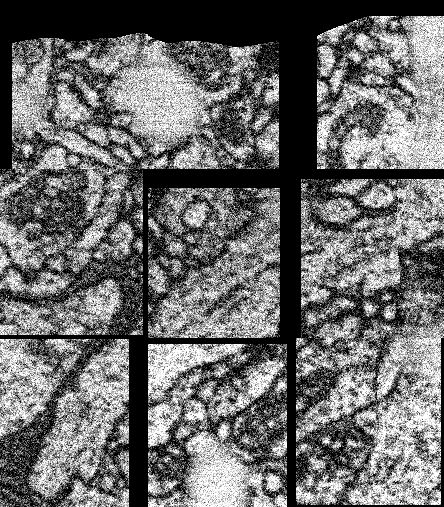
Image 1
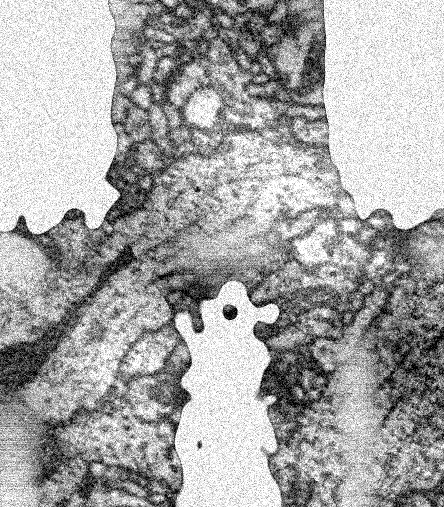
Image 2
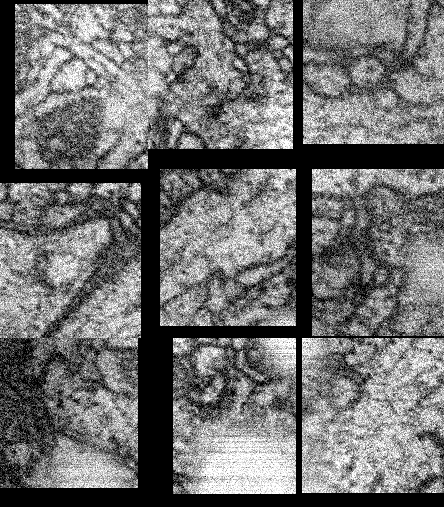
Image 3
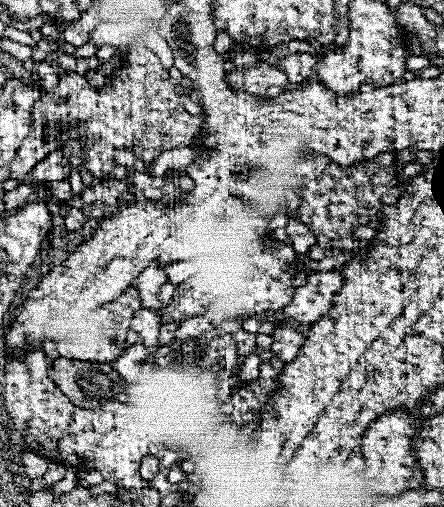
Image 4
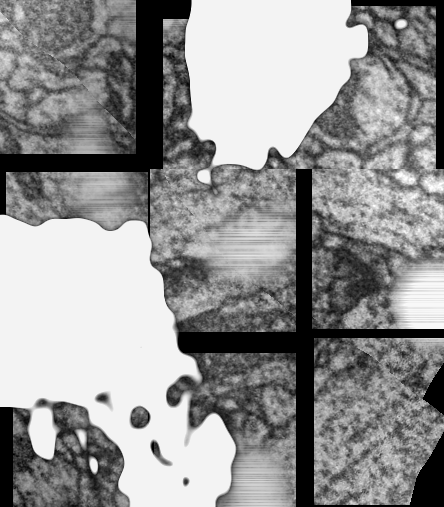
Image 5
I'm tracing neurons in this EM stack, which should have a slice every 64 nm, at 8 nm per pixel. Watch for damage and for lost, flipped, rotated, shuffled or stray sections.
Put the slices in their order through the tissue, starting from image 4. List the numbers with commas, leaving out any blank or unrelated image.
4, 3, 1, 2, 5

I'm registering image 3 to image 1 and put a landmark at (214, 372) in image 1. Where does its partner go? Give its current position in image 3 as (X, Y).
(221, 289)

